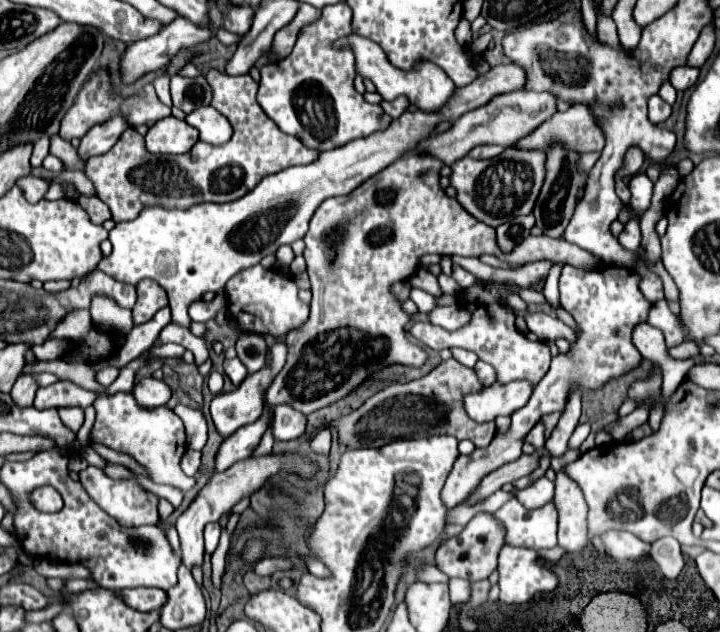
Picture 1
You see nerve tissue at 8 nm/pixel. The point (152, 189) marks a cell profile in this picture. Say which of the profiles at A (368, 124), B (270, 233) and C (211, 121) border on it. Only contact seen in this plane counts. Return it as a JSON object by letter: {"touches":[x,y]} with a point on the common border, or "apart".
{"A":{"touches":[279,127]},"B":{"touches":[218,202]},"C":{"touches":[230,124]}}

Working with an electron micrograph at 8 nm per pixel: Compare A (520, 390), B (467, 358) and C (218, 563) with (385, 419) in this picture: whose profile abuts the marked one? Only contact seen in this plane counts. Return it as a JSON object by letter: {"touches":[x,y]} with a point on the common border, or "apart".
{"A":{"touches":[465,410]},"B":{"touches":[462,363]},"C":"apart"}

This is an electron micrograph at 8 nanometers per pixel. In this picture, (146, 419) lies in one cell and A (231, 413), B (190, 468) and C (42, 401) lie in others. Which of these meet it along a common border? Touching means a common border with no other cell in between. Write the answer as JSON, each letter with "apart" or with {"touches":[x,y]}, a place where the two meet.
{"A":"apart","B":{"touches":[182,469]},"C":{"touches":[82,387]}}

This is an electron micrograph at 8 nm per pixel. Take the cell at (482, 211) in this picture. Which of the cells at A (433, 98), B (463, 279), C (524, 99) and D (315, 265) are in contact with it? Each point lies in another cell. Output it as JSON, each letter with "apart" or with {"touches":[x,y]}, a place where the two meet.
{"A":"apart","B":"apart","C":{"touches":[459,159]},"D":{"touches":[473,215]}}

